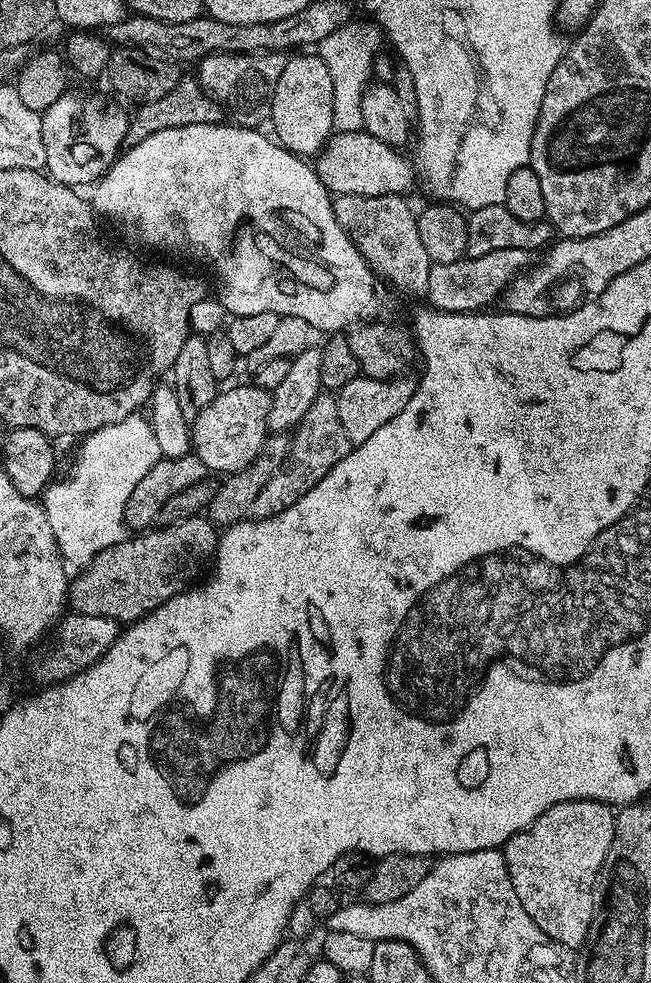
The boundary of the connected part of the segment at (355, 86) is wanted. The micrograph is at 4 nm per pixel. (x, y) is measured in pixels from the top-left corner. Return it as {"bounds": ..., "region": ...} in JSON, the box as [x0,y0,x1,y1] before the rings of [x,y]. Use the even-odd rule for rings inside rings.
{"bounds":[318,18,376,132],"region":[[[358,18],[341,25],[336,32],[321,40],[318,55],[330,70],[333,83],[333,126],[336,132],[359,132],[364,127],[362,120],[362,94],[368,88],[372,75],[372,57],[376,36],[371,23],[363,24]]]}

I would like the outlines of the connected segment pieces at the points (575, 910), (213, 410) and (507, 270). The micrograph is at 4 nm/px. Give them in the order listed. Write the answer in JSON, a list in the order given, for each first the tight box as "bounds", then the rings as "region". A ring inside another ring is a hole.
[{"bounds":[502,800,616,950],"region":[[[567,800],[547,808],[529,828],[516,832],[502,845],[504,861],[518,894],[518,902],[534,918],[534,922],[552,940],[557,940],[569,950],[583,945],[588,936],[592,915],[596,913],[598,899],[598,877],[604,866],[604,859],[614,838],[616,812],[601,800]]]},{"bounds":[191,384,272,474],"region":[[[244,384],[241,388],[221,391],[191,421],[191,447],[194,455],[207,466],[209,473],[231,474],[250,466],[264,449],[264,442],[270,435],[268,415],[272,393]]]},{"bounds":[426,250,533,312],"region":[[[494,250],[494,254],[485,256],[468,256],[458,262],[446,262],[445,264],[433,264],[428,279],[426,300],[431,307],[439,312],[479,312],[487,309],[496,299],[503,297],[509,285],[517,276],[521,275],[533,263],[532,252],[526,250]]]}]

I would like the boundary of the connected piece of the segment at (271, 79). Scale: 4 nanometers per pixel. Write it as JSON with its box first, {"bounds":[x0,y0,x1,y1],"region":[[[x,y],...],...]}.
{"bounds":[198,52,287,129],"region":[[[216,52],[199,61],[198,81],[205,95],[227,109],[226,116],[241,128],[259,129],[267,125],[272,114],[276,84],[284,72],[287,57],[273,54],[235,54]]]}

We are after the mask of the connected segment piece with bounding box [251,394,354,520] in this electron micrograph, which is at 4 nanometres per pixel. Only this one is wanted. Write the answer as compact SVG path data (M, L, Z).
M318 395L310 410L306 411L305 417L291 433L287 464L278 470L278 474L274 474L274 478L270 478L262 494L254 498L251 515L257 520L265 520L282 514L282 510L294 506L294 502L298 502L302 494L322 482L322 478L326 478L326 474L330 474L330 470L334 470L334 466L338 466L338 462L342 462L342 458L346 458L353 447L350 438L346 438L346 430L342 430L342 418L338 416L335 395Z

